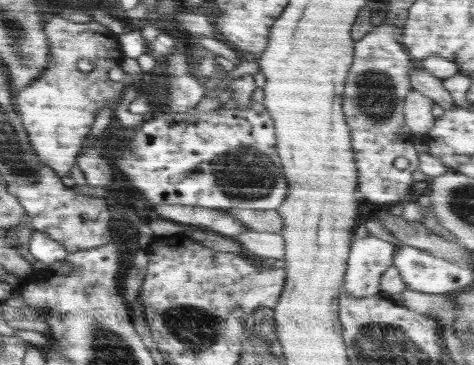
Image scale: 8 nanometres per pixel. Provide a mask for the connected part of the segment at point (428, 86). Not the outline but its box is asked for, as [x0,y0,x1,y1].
[409,64,455,111]

